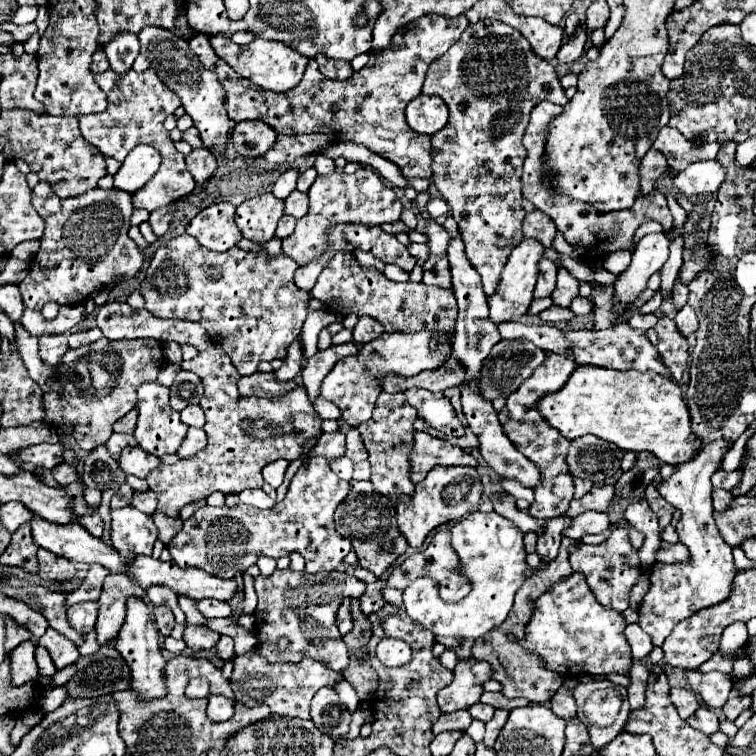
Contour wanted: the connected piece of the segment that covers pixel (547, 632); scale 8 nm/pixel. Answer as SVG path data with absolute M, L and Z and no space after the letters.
M572 572L562 582L556 582L534 604L534 614L524 630L522 648L530 654L538 654L546 670L558 672L564 678L578 678L580 674L602 676L610 672L628 674L632 654L624 636L626 620L620 612L602 606L582 572Z

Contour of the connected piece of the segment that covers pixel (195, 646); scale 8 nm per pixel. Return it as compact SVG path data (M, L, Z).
M186 626L184 642L194 652L198 652L198 650L210 650L212 644L216 644L218 640L220 640L220 634L214 632L214 630L210 630L208 626Z

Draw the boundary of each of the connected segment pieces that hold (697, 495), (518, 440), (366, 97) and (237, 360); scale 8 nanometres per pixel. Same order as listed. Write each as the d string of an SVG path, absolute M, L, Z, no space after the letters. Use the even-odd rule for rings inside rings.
M714 440L706 444L700 454L686 462L676 466L670 478L662 480L656 488L658 492L678 510L682 510L682 522L676 524L680 542L688 548L690 560L682 564L654 564L650 572L650 590L646 592L638 614L640 614L640 628L652 636L654 646L662 646L662 642L668 638L672 628L686 620L688 616L696 614L702 608L714 606L722 600L726 600L732 592L732 580L736 576L734 560L732 560L732 548L722 540L720 530L714 522L714 508L712 508L712 484L710 478L716 470L722 468L722 460L726 452L732 448L730 442Z
M546 354L546 362L534 370L534 374L522 382L522 386L510 394L506 406L498 412L500 424L504 428L504 434L510 438L510 442L528 458L532 460L538 470L540 470L540 484L534 486L534 502L528 508L528 512L534 518L556 518L562 512L568 510L570 500L574 498L574 484L572 484L572 474L568 472L566 466L566 450L570 446L568 438L562 438L562 434L558 434L558 430L546 426L546 420L542 418L542 414L538 414L538 398L544 398L550 392L558 392L570 378L570 374L576 370L572 358L568 356L560 356L560 354Z
M428 14L426 18L400 26L406 28L406 42L394 40L390 48L372 50L370 62L344 82L324 78L316 66L316 60L312 58L308 62L302 82L294 86L294 90L288 90L286 94L262 90L254 82L238 76L230 66L226 66L226 62L222 62L214 54L204 34L198 34L190 40L190 50L198 56L198 60L206 70L212 70L218 76L220 84L228 92L226 110L230 120L234 122L262 120L270 124L278 134L312 134L312 132L330 134L332 130L332 140L358 142L370 148L372 152L384 156L386 160L394 162L400 168L402 176L406 180L412 180L412 178L432 178L432 164L430 164L432 148L430 148L430 136L410 130L410 126L406 124L404 108L408 106L410 100L420 96L422 82L432 60L448 52L448 48L454 42L458 42L466 26L468 26L466 16L446 18Z
M182 234L156 250L146 270L146 278L140 284L140 294L146 300L146 310L156 318L178 318L202 324L210 340L222 346L236 370L246 376L254 374L262 360L282 360L286 356L288 344L302 332L302 324L308 314L308 302L312 296L294 284L296 268L298 264L286 254L270 256L266 252L244 252L236 246L226 252L212 252L200 246L198 240L190 234Z

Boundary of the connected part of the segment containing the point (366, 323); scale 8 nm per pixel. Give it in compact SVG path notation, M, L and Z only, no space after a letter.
M362 316L362 318L358 318L358 322L352 330L352 336L354 336L356 344L368 344L370 340L376 340L382 332L384 332L384 328L374 318Z

